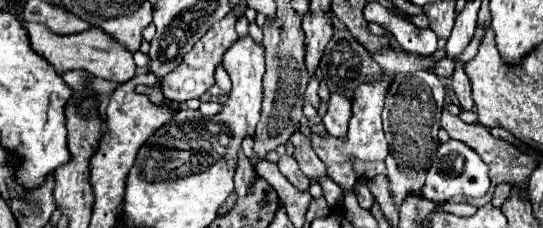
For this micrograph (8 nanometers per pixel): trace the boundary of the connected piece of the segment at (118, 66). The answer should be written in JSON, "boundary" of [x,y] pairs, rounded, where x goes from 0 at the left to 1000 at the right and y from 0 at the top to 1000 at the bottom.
{"boundary":[[[41,92],[41,118],[52,145],[59,224],[66,224],[74,250],[81,250],[103,303],[107,329],[118,329],[122,311],[133,311],[133,303],[155,303],[177,338],[203,346],[214,364],[232,364],[250,320],[243,232],[232,224],[228,206],[221,206],[199,145],[192,145],[180,118],[169,118],[155,145],[140,145],[140,154],[103,154],[85,110],[55,101],[55,92]]]}

